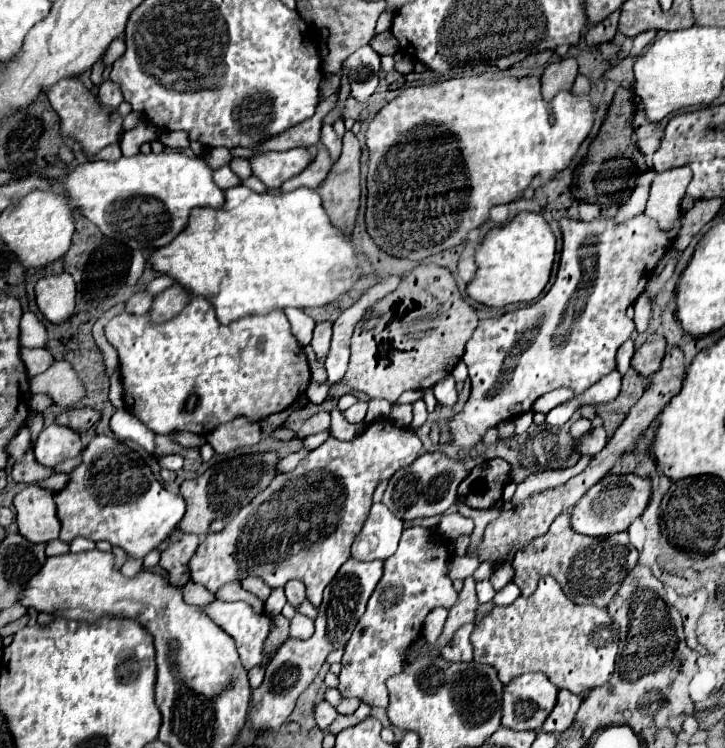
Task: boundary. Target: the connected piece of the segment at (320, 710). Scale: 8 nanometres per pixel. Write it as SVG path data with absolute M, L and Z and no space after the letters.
M321 701L317 707L315 707L315 721L317 721L317 727L321 727L323 731L329 729L329 725L339 717L337 709L331 707L327 701Z

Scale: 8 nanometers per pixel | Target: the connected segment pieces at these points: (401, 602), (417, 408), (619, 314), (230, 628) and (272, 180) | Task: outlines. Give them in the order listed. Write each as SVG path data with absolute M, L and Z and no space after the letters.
M407 527L401 535L399 549L385 561L383 577L377 583L365 615L359 619L351 639L345 645L339 691L343 697L359 697L373 707L387 707L387 679L399 675L405 667L405 653L421 637L425 617L437 609L451 609L457 593L447 575L451 549L433 541L433 527Z
M413 401L413 421L411 421L409 429L411 429L411 431L417 431L417 429L423 425L425 417L428 417L428 411L425 409L425 403L423 403L423 401Z
M637 215L621 225L613 219L595 219L589 223L561 219L559 225L563 231L563 251L553 287L535 303L519 305L497 319L479 321L465 345L463 361L469 369L469 379L473 379L473 387L463 409L447 419L451 445L461 453L469 453L487 435L487 431L497 427L501 421L513 421L523 411L529 411L541 395L561 387L581 395L601 377L617 369L615 353L635 331L635 325L627 319L625 309L643 293L657 261L671 247L679 229L677 221L673 233L663 233L655 221L645 215Z
M213 601L211 605L201 609L235 639L245 669L251 669L263 661L263 643L271 625L271 619L267 615L257 615L251 605L243 601Z
M291 149L283 153L265 153L251 159L253 175L259 177L269 189L277 189L285 179L299 175L311 163L307 149Z

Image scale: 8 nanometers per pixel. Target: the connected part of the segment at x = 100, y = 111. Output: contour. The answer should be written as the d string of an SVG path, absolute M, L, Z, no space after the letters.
M79 77L61 79L59 83L45 89L45 95L61 119L61 135L77 141L83 147L83 153L87 157L99 153L103 147L117 143L121 139L123 115L117 109L109 109L109 107L99 105L97 97L81 83Z

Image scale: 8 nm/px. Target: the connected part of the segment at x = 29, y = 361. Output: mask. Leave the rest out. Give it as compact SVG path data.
M21 347L21 359L27 367L27 375L29 377L35 377L39 373L43 373L51 363L53 363L53 357L47 349L27 349L27 347Z

